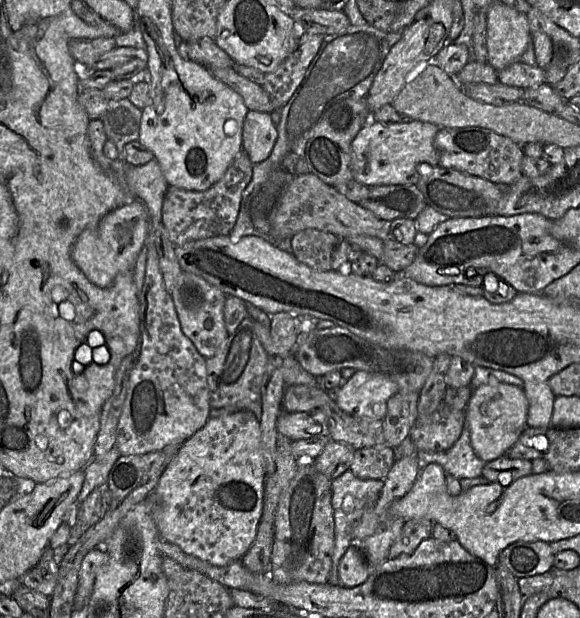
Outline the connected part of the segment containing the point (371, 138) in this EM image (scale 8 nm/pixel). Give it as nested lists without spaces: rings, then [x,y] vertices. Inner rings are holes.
[[[418,120],[382,124],[369,121],[351,142],[351,170],[353,179],[367,186],[411,184],[419,181],[417,165],[439,165],[435,136],[440,127]]]

